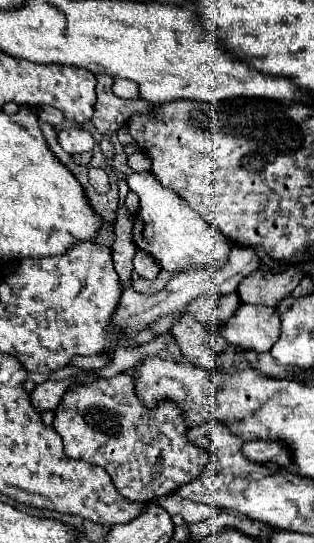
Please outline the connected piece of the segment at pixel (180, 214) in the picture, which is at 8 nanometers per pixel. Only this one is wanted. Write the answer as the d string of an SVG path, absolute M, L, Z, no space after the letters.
M133 172L127 176L129 190L139 196L139 210L133 218L131 238L135 246L151 254L167 272L183 272L195 264L211 264L231 252L231 242L221 232L209 228L201 216L191 210L173 190L161 186L151 172Z

